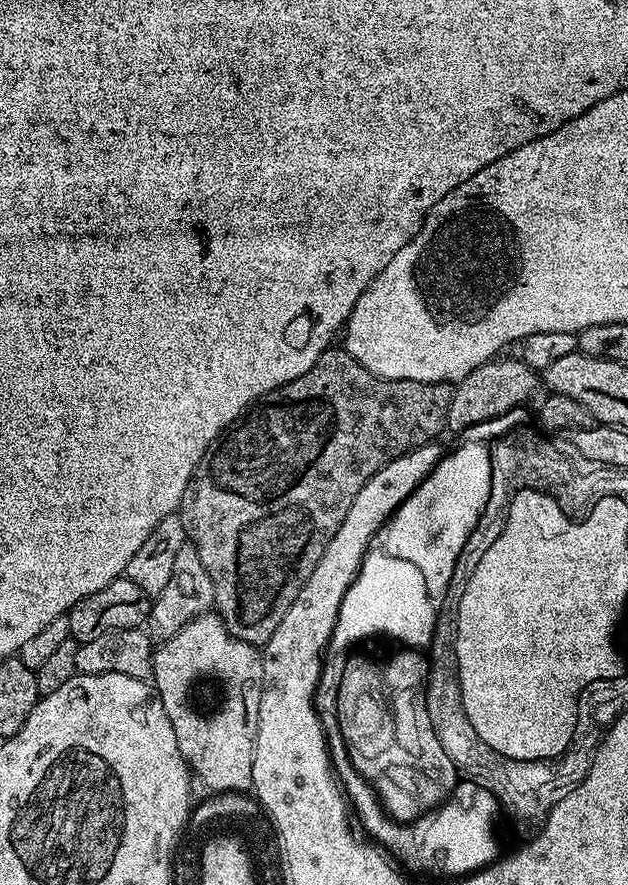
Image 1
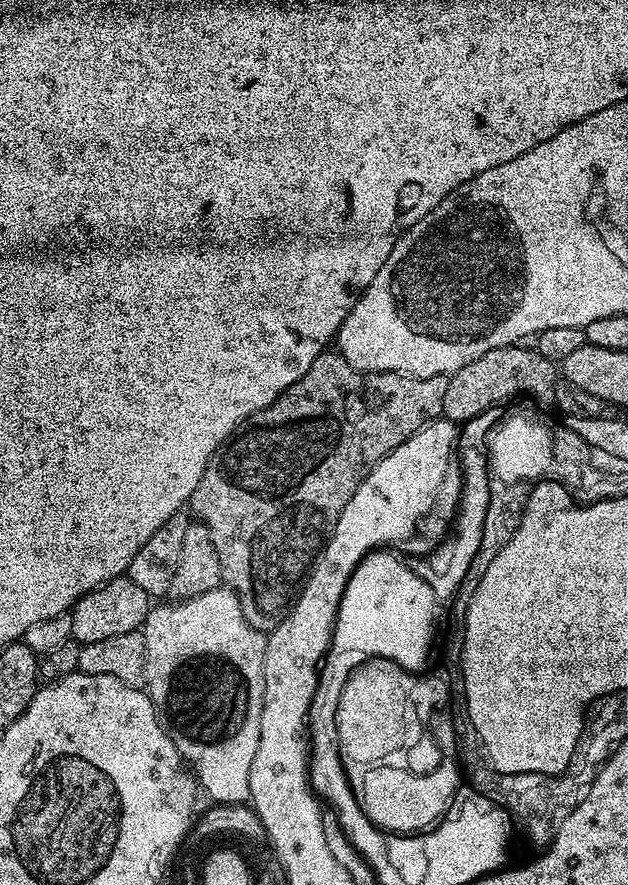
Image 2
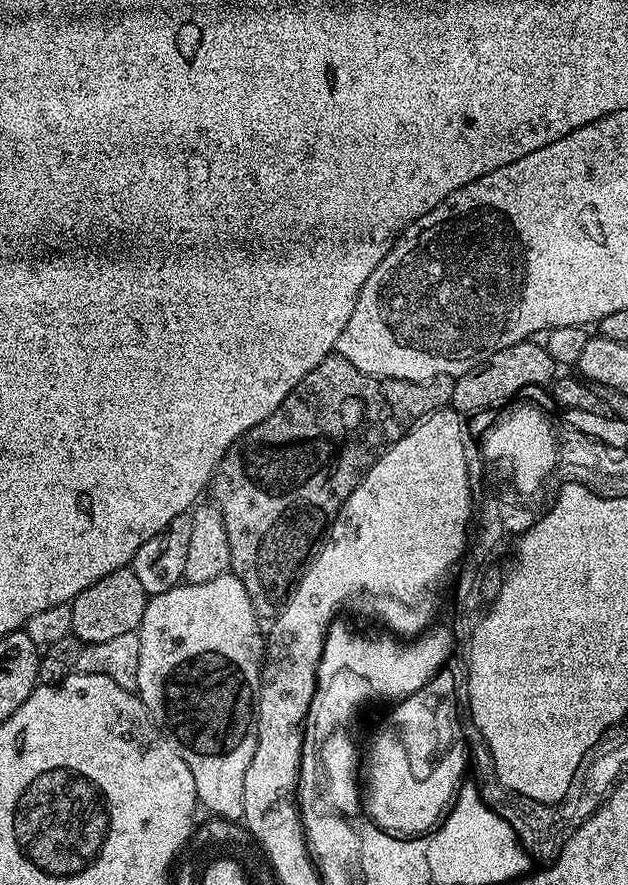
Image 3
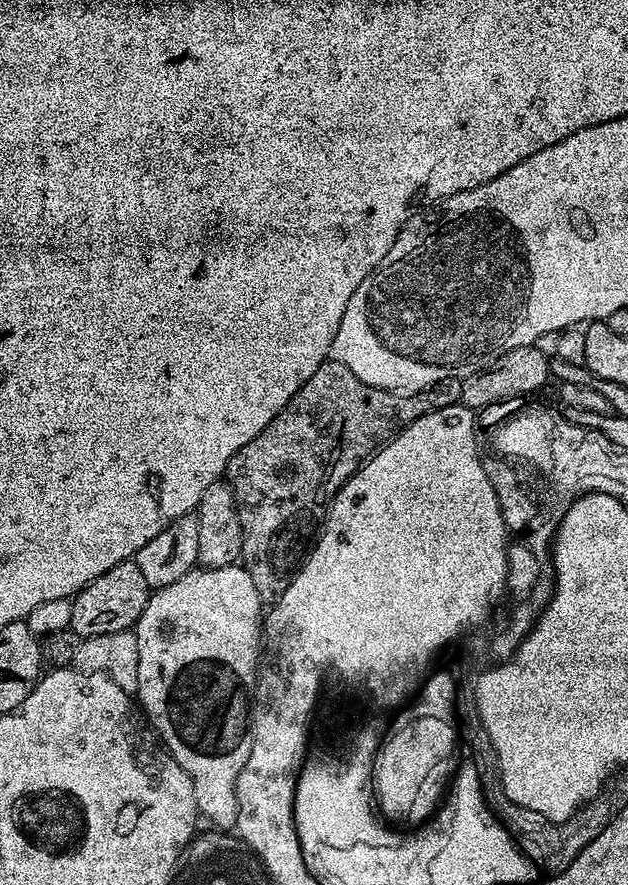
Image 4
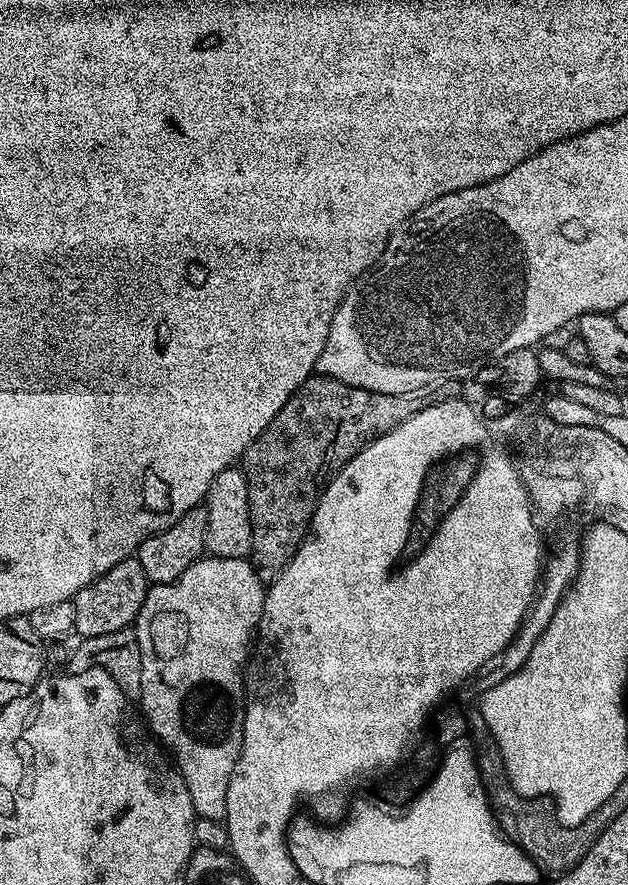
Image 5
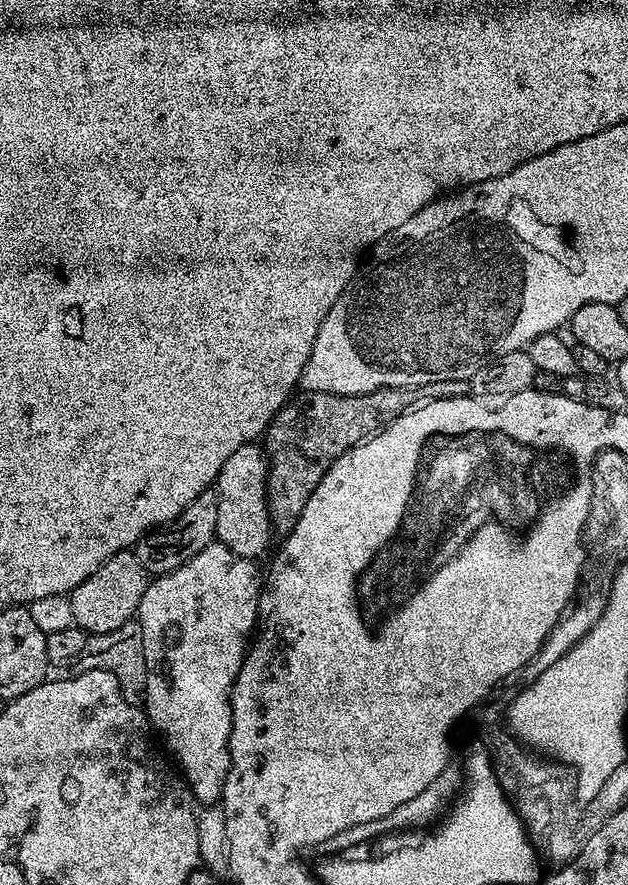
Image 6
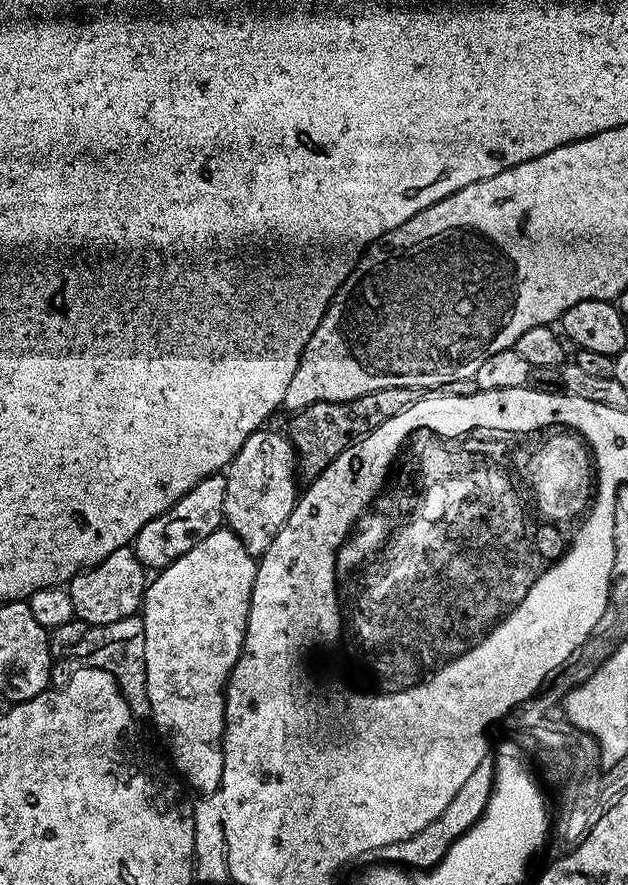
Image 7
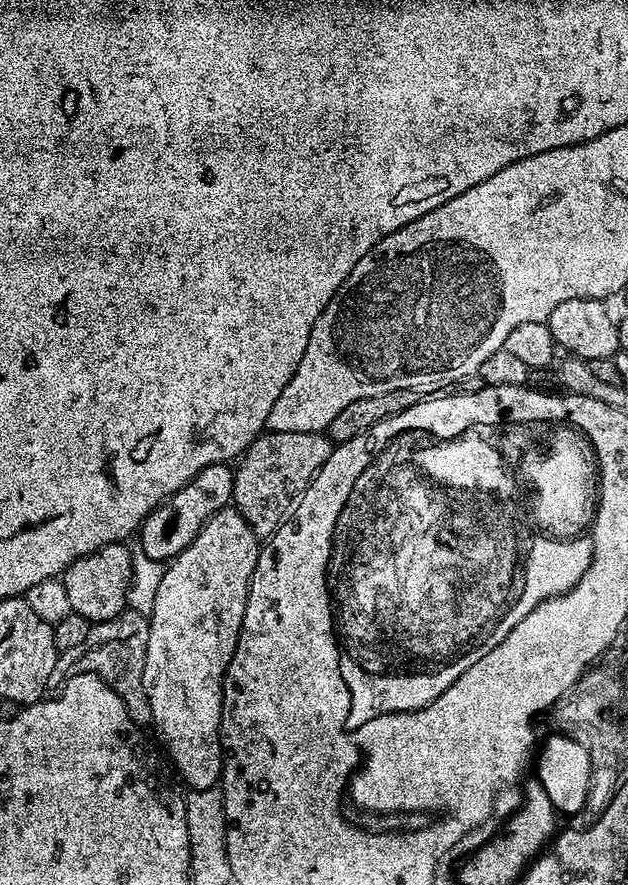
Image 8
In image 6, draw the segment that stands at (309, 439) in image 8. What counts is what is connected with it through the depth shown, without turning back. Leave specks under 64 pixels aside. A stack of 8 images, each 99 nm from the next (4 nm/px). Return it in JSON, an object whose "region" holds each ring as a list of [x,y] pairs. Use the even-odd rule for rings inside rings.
{"region":[[[253,442],[246,446],[238,446],[218,474],[214,485],[218,494],[218,526],[216,527],[216,540],[225,544],[234,554],[253,562],[259,561],[259,556],[268,548],[268,543],[274,537],[272,519],[268,513],[268,458],[259,443]]]}

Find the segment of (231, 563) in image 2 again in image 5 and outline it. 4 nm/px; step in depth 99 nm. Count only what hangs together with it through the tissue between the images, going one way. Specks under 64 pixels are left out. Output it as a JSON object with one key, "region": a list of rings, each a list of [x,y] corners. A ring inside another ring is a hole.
{"region":[[[313,374],[274,414],[274,422],[258,434],[251,446],[243,454],[242,471],[248,479],[248,497],[250,498],[250,514],[252,515],[252,550],[251,559],[261,573],[279,573],[280,569],[294,558],[308,534],[308,525],[316,514],[316,504],[328,481],[340,471],[350,458],[354,458],[370,442],[374,442],[382,434],[394,430],[406,418],[410,418],[418,410],[429,408],[438,400],[454,400],[461,395],[461,381],[448,380],[444,384],[435,385],[427,391],[406,394],[382,394],[371,392],[358,386],[350,386],[341,380],[329,376]]]}

